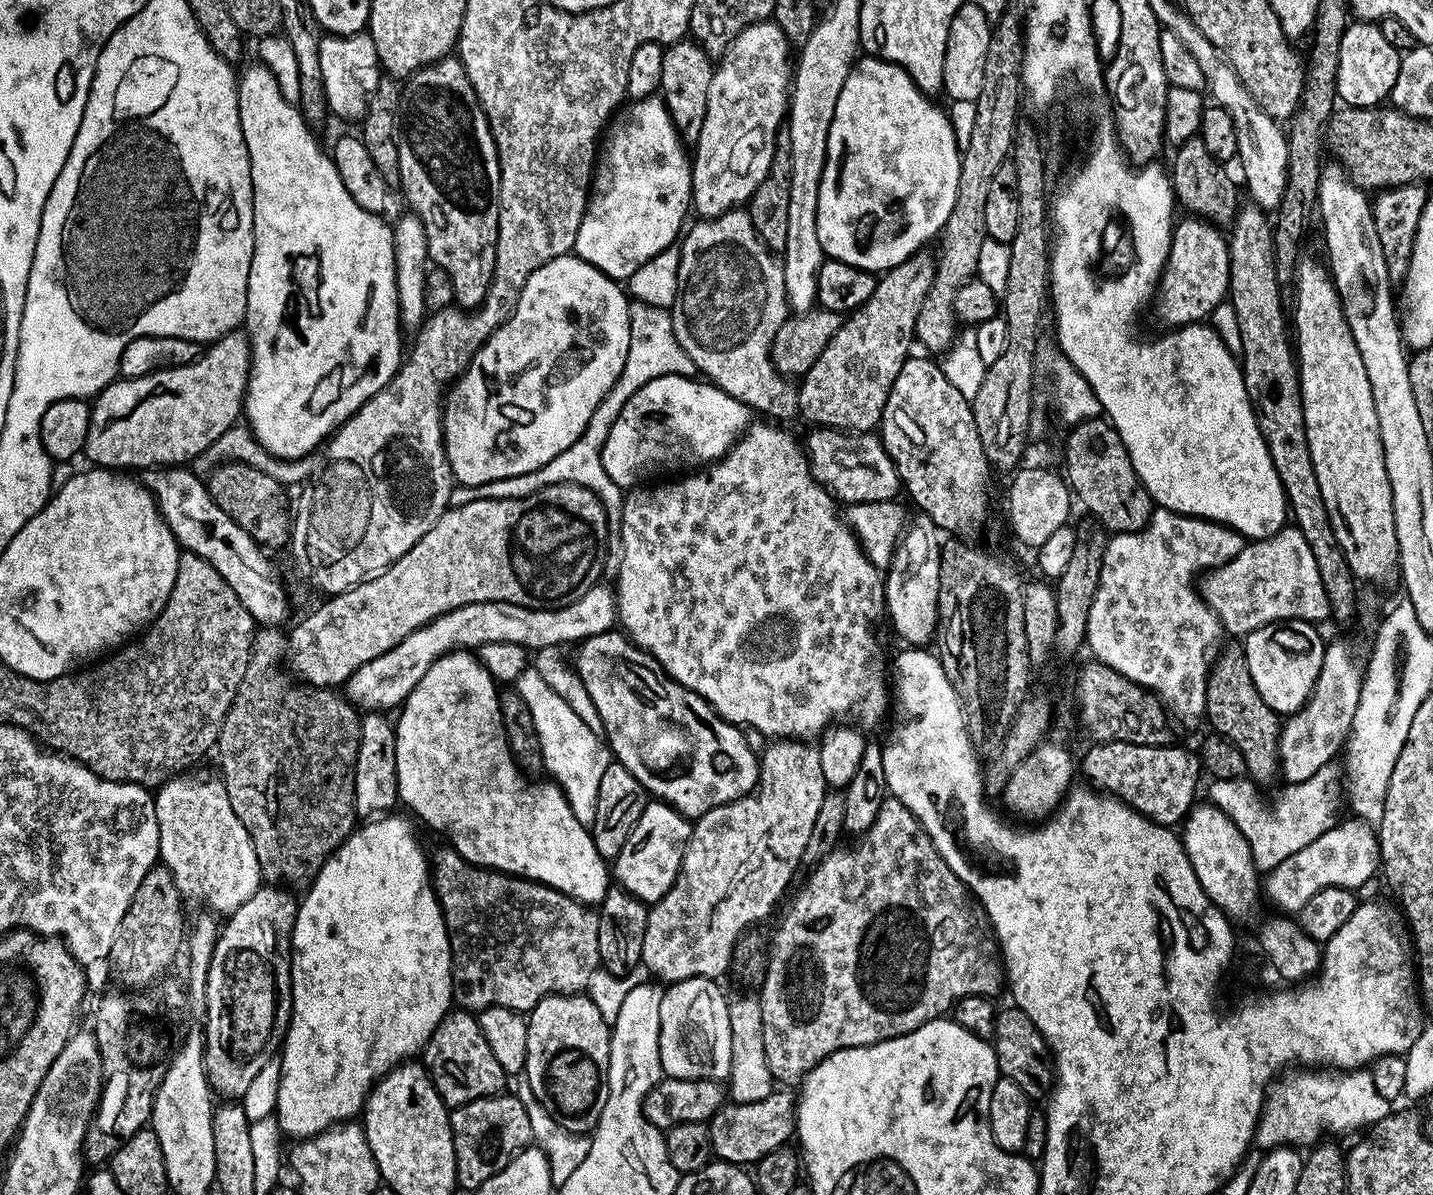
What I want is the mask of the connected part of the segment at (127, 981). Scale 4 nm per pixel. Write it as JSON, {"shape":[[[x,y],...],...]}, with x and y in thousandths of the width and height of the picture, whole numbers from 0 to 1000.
{"shape":[[[114,725],[105,726],[96,745],[94,745],[94,751],[80,782],[77,808],[87,828],[100,828],[110,823],[122,805],[123,799],[126,799],[130,787],[128,759],[121,731]]]}

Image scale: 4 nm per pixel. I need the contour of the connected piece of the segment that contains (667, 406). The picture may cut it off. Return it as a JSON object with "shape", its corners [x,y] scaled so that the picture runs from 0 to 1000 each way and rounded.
{"shape":[[[479,315],[456,316],[439,333],[426,356],[420,373],[420,390],[429,405],[438,410],[452,392],[463,392],[475,384],[499,387],[518,364],[523,354],[522,347],[522,339],[496,320]]]}

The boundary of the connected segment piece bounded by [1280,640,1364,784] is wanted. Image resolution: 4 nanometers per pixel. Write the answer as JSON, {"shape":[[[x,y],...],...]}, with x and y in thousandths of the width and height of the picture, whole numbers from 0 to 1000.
{"shape":[[[935,536],[931,536],[930,539],[929,536],[925,541],[923,561],[917,571],[915,581],[913,582],[913,587],[905,596],[901,597],[895,603],[893,610],[893,645],[895,652],[897,651],[897,654],[899,656],[911,654],[911,651],[920,648],[920,644],[923,644],[923,641],[930,638],[936,632],[941,618],[941,612],[943,610],[945,597],[948,594],[948,584],[949,583],[951,570],[952,563],[950,553],[948,556],[943,550],[943,541],[937,539]]]}

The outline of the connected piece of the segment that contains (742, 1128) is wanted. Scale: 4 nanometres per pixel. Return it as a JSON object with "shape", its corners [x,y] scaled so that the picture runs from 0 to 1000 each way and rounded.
{"shape":[[[544,910],[540,912],[535,919],[526,923],[506,923],[494,939],[498,967],[509,974],[523,976],[531,971],[537,963],[549,958],[555,950],[556,920],[556,916],[552,911]]]}

